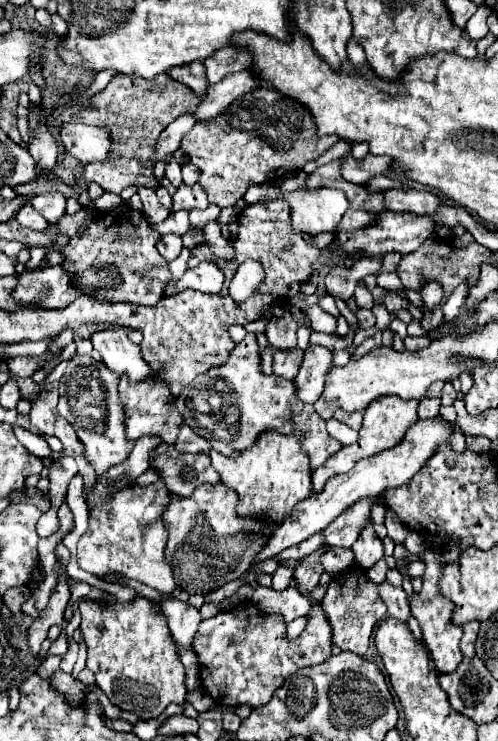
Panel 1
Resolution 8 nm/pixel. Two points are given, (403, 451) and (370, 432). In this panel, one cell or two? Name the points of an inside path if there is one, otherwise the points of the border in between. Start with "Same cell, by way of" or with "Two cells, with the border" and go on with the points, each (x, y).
Two cells, with the border (337, 476), (349, 472), (359, 461), (363, 461), (364, 458), (372, 457), (374, 454), (379, 454), (382, 450), (396, 446), (419, 419)

